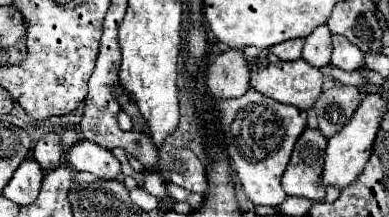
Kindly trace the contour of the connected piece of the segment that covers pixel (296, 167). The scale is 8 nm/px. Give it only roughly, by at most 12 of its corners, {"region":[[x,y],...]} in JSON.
{"region":[[304,129],[282,175],[286,195],[324,199],[326,137]]}

